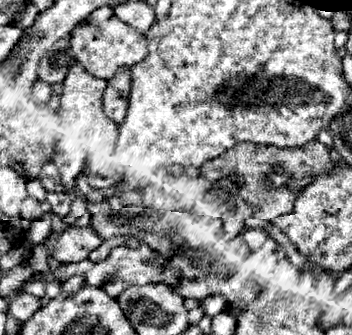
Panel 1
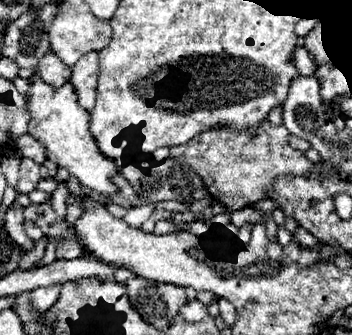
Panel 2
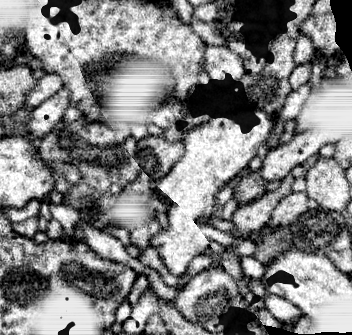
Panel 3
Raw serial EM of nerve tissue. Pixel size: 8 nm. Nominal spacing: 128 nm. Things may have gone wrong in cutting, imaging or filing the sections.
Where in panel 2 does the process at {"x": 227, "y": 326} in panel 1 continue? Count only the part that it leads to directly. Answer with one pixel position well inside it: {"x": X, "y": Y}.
{"x": 226, "y": 312}

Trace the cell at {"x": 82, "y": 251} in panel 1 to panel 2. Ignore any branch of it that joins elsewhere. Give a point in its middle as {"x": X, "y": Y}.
{"x": 72, "y": 249}

